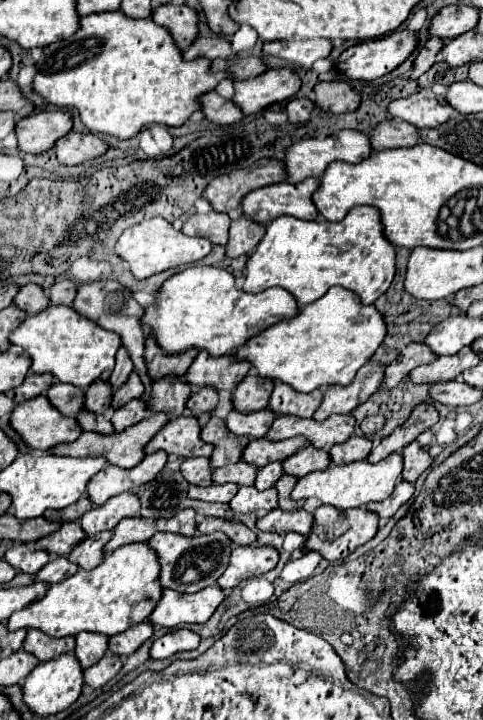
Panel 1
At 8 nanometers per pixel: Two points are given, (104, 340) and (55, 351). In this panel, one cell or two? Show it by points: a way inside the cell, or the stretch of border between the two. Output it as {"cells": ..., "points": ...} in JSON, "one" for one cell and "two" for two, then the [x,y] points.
{"cells":"one","points":[[93,351]]}

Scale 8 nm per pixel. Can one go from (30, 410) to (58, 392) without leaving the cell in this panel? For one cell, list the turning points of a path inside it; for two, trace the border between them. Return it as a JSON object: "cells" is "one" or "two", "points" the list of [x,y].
{"cells":"two","points":[[46,395],[49,401],[64,416],[76,417]]}

